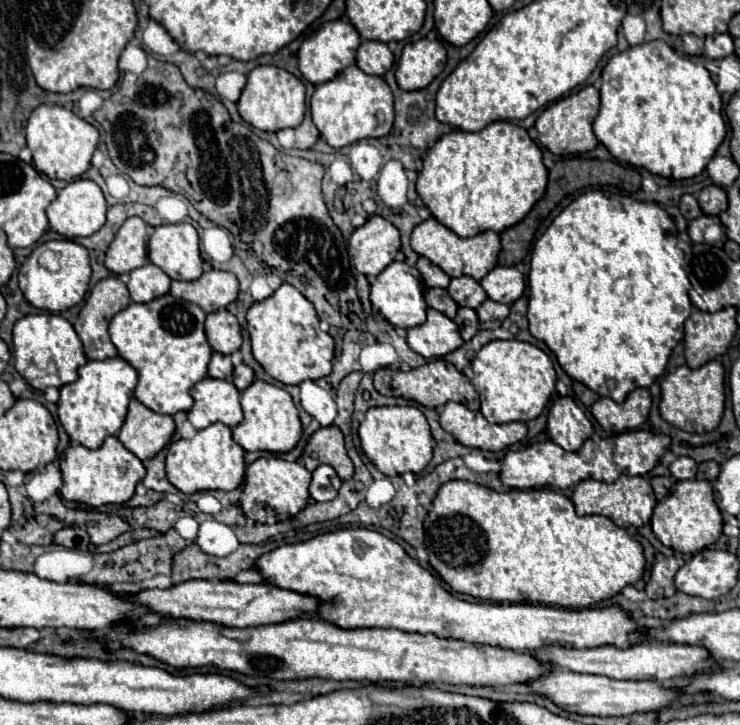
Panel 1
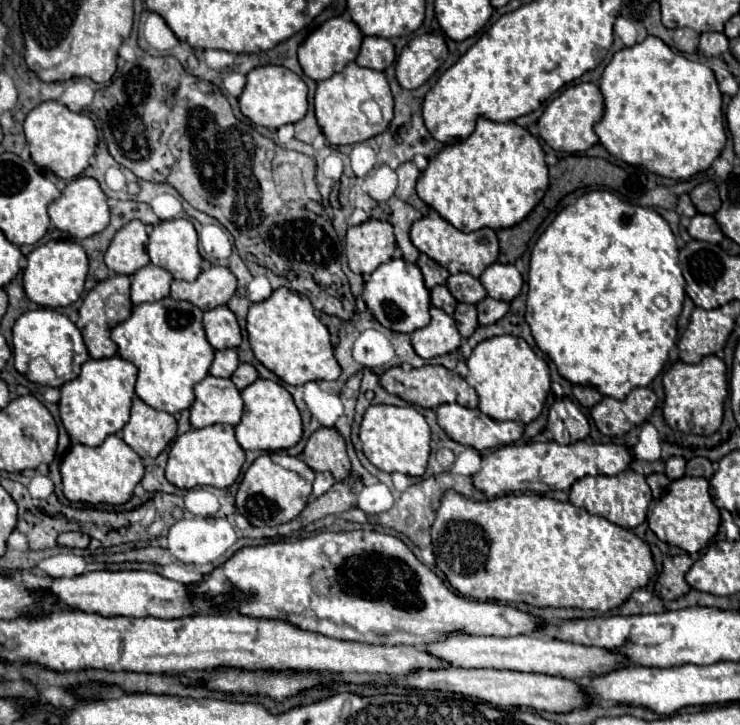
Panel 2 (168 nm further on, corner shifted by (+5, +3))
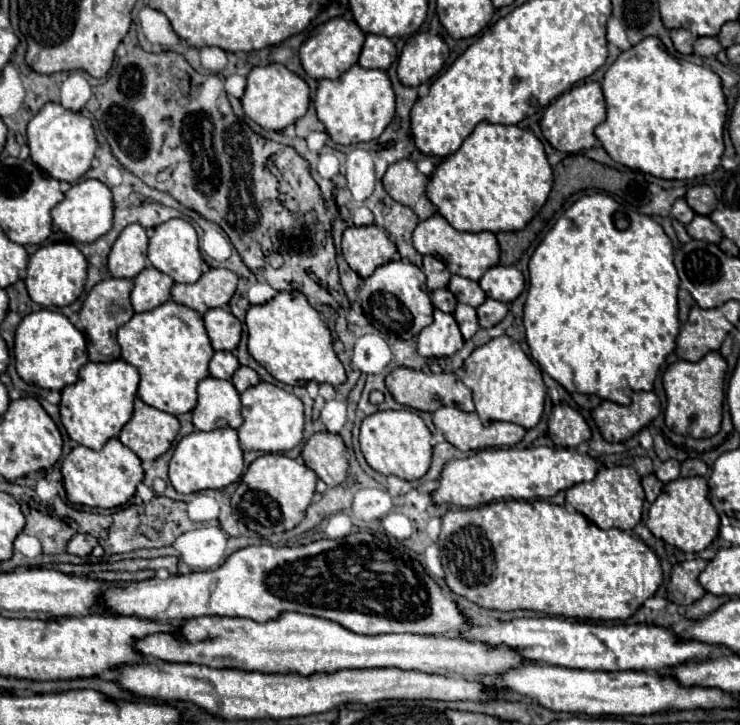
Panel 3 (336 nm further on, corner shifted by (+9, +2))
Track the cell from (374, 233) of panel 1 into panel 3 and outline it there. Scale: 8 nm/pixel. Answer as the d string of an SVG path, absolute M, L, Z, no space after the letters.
M370 224L370 226L348 226L342 234L342 256L346 258L348 266L360 276L360 278L368 278L380 264L386 264L392 260L392 256L396 254L396 244L388 238L388 234L376 226L376 224Z

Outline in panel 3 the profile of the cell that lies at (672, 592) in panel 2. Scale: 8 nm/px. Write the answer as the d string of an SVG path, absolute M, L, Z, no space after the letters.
M686 560L672 566L670 582L668 582L668 600L674 604L692 604L700 596L704 596L704 588L698 584L698 574L704 570L708 562L698 560Z

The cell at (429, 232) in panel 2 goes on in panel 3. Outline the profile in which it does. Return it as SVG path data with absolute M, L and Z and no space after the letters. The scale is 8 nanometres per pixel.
M434 214L428 220L418 222L412 238L414 238L414 248L420 254L430 254L430 256L440 258L452 274L458 274L458 276L464 276L470 280L480 280L480 276L488 268L498 264L496 234L492 234L492 232L476 232L476 234L474 232L458 232L440 214Z

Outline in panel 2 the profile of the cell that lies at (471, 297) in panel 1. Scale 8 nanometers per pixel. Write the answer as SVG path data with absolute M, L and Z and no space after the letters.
M456 273L456 275L450 275L448 281L446 281L446 287L452 291L452 295L462 301L462 303L478 303L486 297L486 291L482 287L482 283L468 275L468 273Z

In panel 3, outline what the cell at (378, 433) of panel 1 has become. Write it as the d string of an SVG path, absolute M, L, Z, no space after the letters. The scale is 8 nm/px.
M382 410L366 416L360 426L360 450L366 462L380 474L394 474L404 480L418 480L430 468L432 434L424 420L412 410Z

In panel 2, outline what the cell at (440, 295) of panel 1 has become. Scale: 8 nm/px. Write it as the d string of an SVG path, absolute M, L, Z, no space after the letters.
M444 285L434 287L434 289L430 291L430 297L432 297L432 305L434 305L434 307L446 311L448 315L454 315L454 309L456 309L456 303L458 303L458 301L452 297L452 293L448 291L448 287L444 287Z

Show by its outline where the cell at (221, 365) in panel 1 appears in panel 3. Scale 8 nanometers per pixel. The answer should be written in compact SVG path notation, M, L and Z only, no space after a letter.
M214 352L210 360L210 376L232 380L232 374L238 370L238 358L232 352Z

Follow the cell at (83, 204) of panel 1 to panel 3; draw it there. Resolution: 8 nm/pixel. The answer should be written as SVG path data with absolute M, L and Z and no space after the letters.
M80 180L72 184L72 188L64 194L64 200L56 204L50 214L54 224L76 242L92 242L112 228L112 210L114 204L108 186L104 186L100 180Z

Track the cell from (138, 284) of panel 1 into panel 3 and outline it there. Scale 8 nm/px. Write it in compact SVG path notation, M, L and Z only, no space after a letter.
M154 266L144 268L136 278L134 278L134 290L130 294L132 298L132 308L136 312L146 312L152 310L160 304L164 304L170 298L170 288L174 280L156 270Z

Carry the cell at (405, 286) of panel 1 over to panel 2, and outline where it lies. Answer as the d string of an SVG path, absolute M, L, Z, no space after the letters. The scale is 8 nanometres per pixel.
M390 259L382 263L364 285L364 301L374 319L396 333L412 333L430 323L430 291L424 285L418 265L406 259Z

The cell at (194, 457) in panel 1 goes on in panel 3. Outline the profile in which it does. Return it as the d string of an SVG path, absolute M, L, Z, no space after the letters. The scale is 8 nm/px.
M218 428L212 432L194 430L192 434L184 436L174 448L170 460L170 482L176 488L176 492L182 494L206 488L226 488L242 476L242 470L242 450L238 446L238 434L234 428Z

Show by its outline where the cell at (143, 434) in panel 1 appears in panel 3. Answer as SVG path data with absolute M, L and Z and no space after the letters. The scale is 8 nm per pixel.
M136 398L134 414L128 420L128 424L122 428L118 438L140 460L156 460L172 446L178 428L180 424L176 416L156 410L144 404L140 398Z

